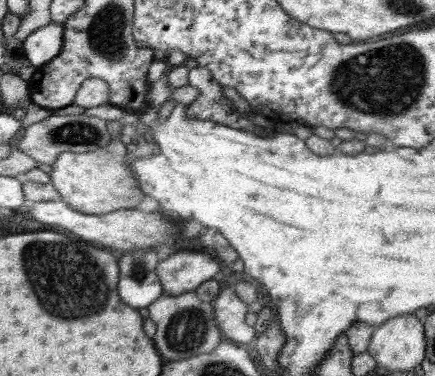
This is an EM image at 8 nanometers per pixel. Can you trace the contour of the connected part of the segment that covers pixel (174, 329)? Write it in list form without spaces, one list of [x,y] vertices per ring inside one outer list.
[[[194,291],[175,296],[161,295],[147,310],[151,320],[157,324],[157,334],[153,342],[163,358],[185,360],[203,352],[209,354],[224,339],[216,323],[213,303],[199,300]]]

